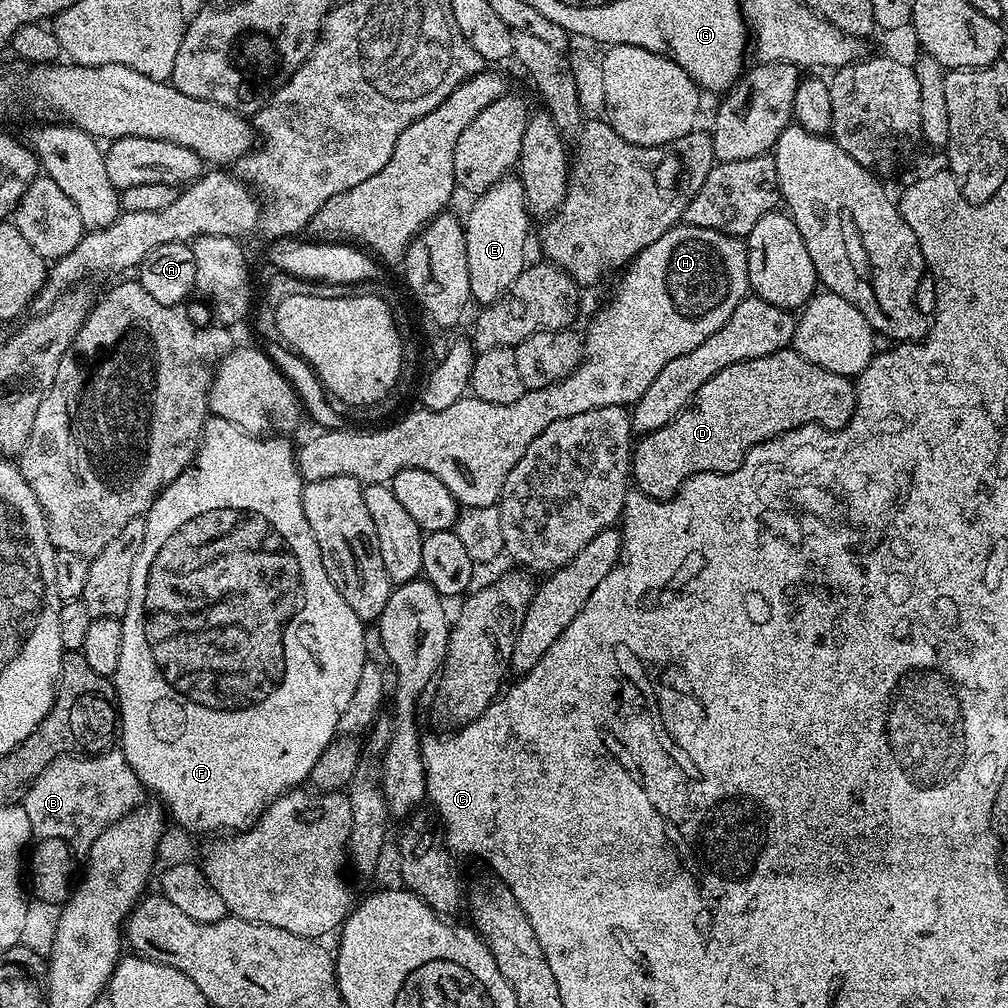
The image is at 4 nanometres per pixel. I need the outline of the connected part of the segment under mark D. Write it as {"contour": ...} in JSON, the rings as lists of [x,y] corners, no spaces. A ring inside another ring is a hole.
{"contour":[[[791,347],[766,354],[762,358],[750,358],[718,370],[702,390],[693,398],[686,410],[678,413],[658,430],[641,435],[632,449],[631,479],[645,497],[668,500],[676,491],[699,472],[733,472],[740,468],[744,454],[756,444],[772,440],[783,432],[801,428],[807,424],[821,424],[823,428],[845,428],[856,409],[856,386],[849,377],[822,370],[814,362],[806,362]]]}

